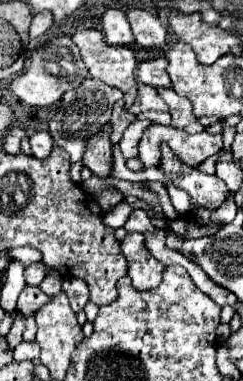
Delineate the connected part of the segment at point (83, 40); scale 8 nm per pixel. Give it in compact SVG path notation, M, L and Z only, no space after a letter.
M96 29L78 31L72 39L80 47L82 61L86 63L90 75L104 81L110 87L122 89L124 103L128 109L136 99L138 89L134 81L134 69L138 65L134 53L124 45L108 45L104 35Z

